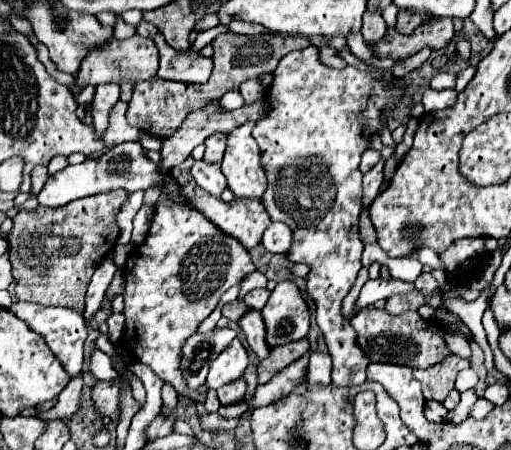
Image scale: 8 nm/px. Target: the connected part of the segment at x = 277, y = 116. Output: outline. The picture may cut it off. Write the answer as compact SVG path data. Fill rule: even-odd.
M310 44L304 50L294 50L282 58L278 68L274 70L274 84L266 90L266 98L270 102L272 112L256 122L252 136L256 138L262 150L262 164L268 174L268 188L264 192L264 206L270 212L270 218L276 222L284 222L294 230L294 242L288 252L292 262L310 264L308 274L308 294L316 302L316 322L324 332L324 340L328 344L334 368L332 368L332 384L334 386L360 386L366 380L366 366L370 360L364 356L360 346L356 344L356 332L350 322L340 314L340 304L348 290L352 288L358 270L362 268L360 256L364 244L358 236L358 216L362 210L362 172L360 172L360 156L370 146L370 136L379 134L386 146L395 144L392 132L388 127L380 128L380 114L390 114L396 106L398 98L404 94L400 90L404 86L402 80L392 80L390 90L382 86L382 82L374 80L370 74L360 72L352 66L344 70L336 70L320 62L318 48Z

